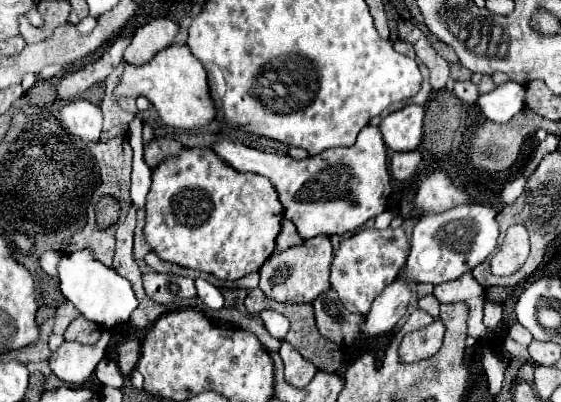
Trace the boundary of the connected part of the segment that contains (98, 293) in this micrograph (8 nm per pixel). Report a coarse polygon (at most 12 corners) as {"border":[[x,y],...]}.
{"border":[[87,249],[61,255],[59,289],[105,329],[137,307],[131,283]]}

